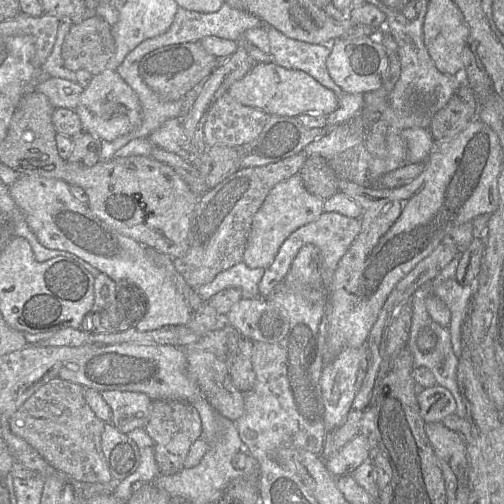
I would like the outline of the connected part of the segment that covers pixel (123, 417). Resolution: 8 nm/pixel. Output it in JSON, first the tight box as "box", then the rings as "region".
{"box":[99,391,152,433],"region":[[[99,391],[112,409],[112,424],[122,433],[143,428],[149,420],[152,399],[143,392]]]}

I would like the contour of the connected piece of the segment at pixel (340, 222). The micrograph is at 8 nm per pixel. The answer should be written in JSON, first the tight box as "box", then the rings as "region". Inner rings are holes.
{"box":[259,211,361,297],"region":[[[323,211],[316,220],[299,227],[284,240],[277,252],[277,255],[275,256],[273,263],[265,269],[259,282],[259,297],[268,297],[282,283],[290,270],[298,251],[305,244],[313,244],[320,250],[321,275],[324,286],[328,289],[329,296],[330,285],[333,280],[333,272],[335,271],[340,259],[349,250],[360,230],[361,222],[359,218],[350,218],[338,212]]]}

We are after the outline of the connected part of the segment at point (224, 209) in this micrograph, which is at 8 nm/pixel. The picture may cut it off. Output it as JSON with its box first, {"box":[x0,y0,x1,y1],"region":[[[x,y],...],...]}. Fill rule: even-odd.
{"box":[173,151,307,288],"region":[[[301,151],[265,166],[240,168],[199,196],[188,236],[188,252],[173,260],[178,272],[192,288],[211,282],[221,271],[243,261],[255,213],[270,190],[277,183],[299,173],[306,159],[307,155]]]}

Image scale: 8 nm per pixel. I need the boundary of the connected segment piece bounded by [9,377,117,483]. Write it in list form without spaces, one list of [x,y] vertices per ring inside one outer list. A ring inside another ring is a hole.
[[[57,377],[41,386],[9,419],[10,431],[24,439],[59,472],[64,472],[83,483],[117,483],[102,451],[101,441],[105,424],[86,402],[82,385]]]

